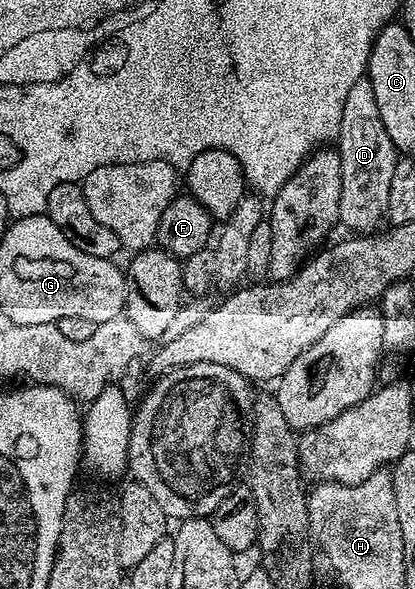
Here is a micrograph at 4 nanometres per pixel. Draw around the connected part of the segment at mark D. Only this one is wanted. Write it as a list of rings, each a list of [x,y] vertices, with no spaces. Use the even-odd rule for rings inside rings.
[[[366,77],[352,85],[343,102],[337,150],[341,157],[339,223],[352,227],[355,233],[374,232],[387,214],[389,184],[393,182],[397,152],[389,133],[385,133],[385,121],[381,121],[377,97],[373,97],[373,85]]]

